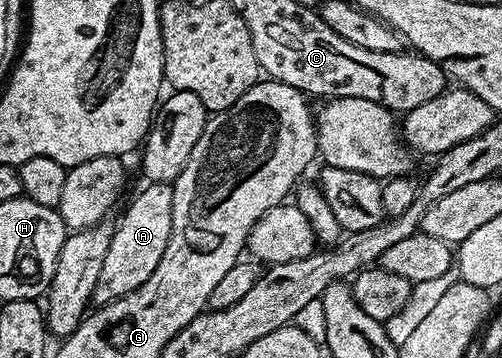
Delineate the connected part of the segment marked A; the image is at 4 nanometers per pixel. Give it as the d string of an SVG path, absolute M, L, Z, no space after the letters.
M148 182L132 198L132 203L124 210L120 223L115 223L110 252L106 252L106 261L102 263L102 273L98 275L98 284L92 297L95 305L101 307L115 298L134 292L158 268L158 260L162 260L162 252L166 252L166 244L170 244L171 212L174 209L173 183Z

